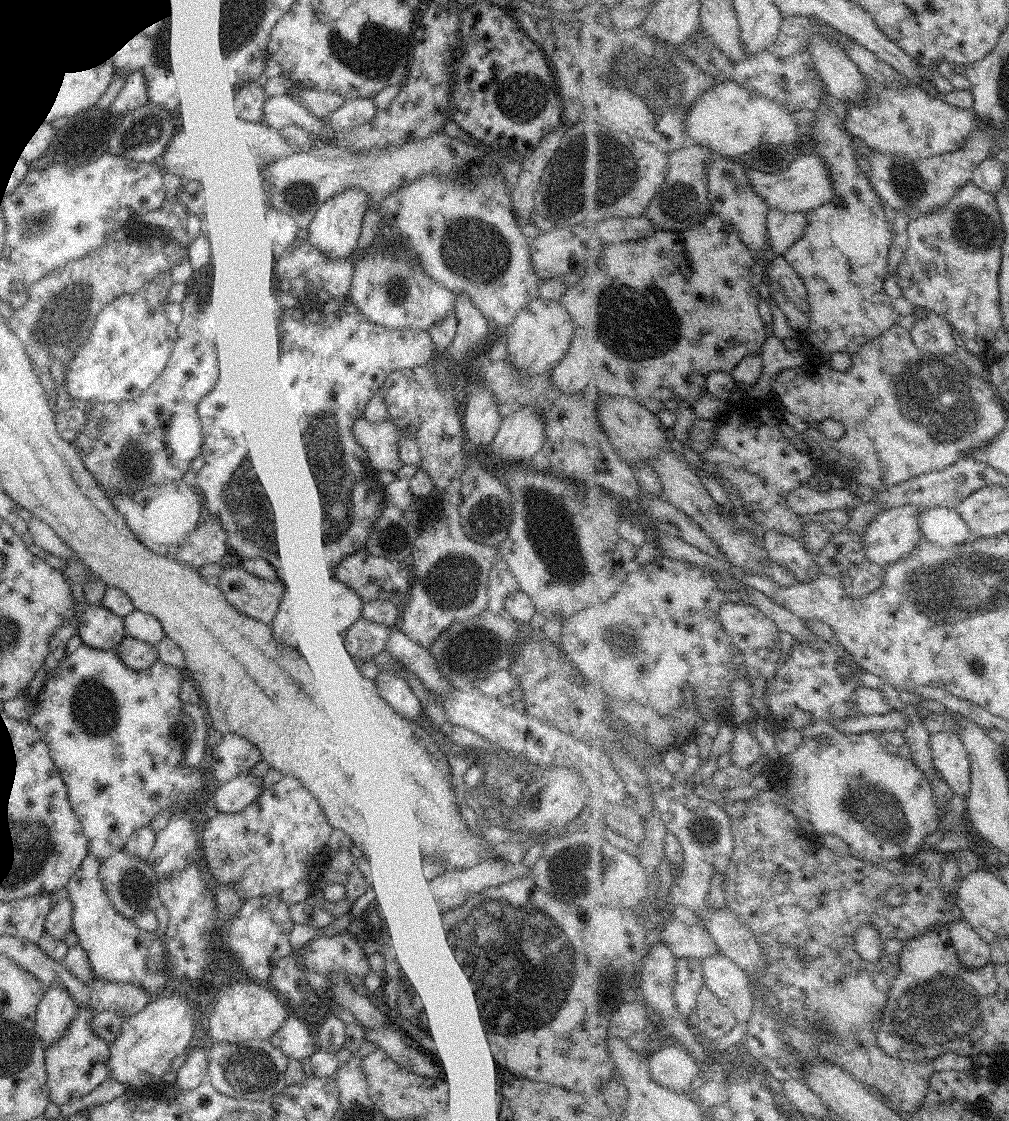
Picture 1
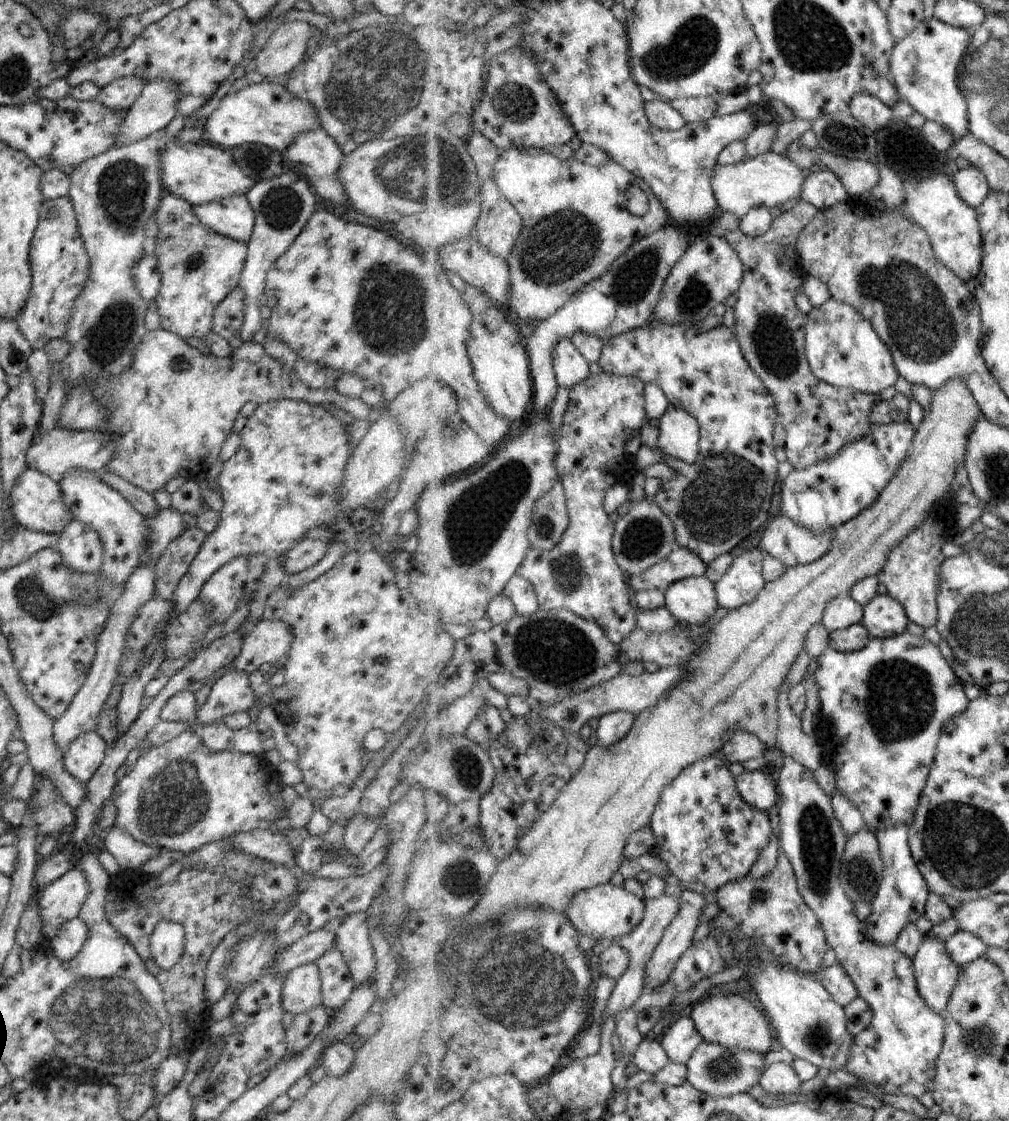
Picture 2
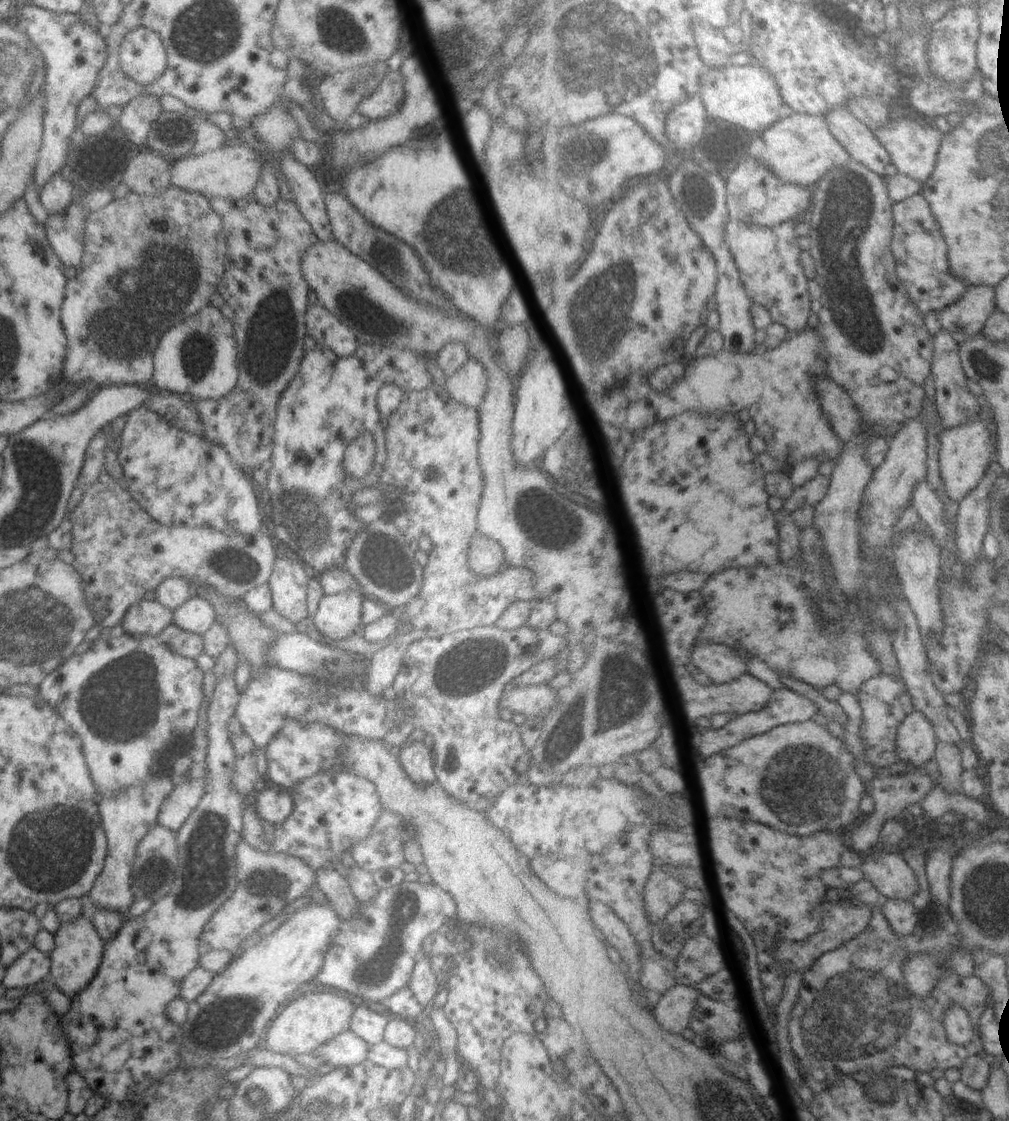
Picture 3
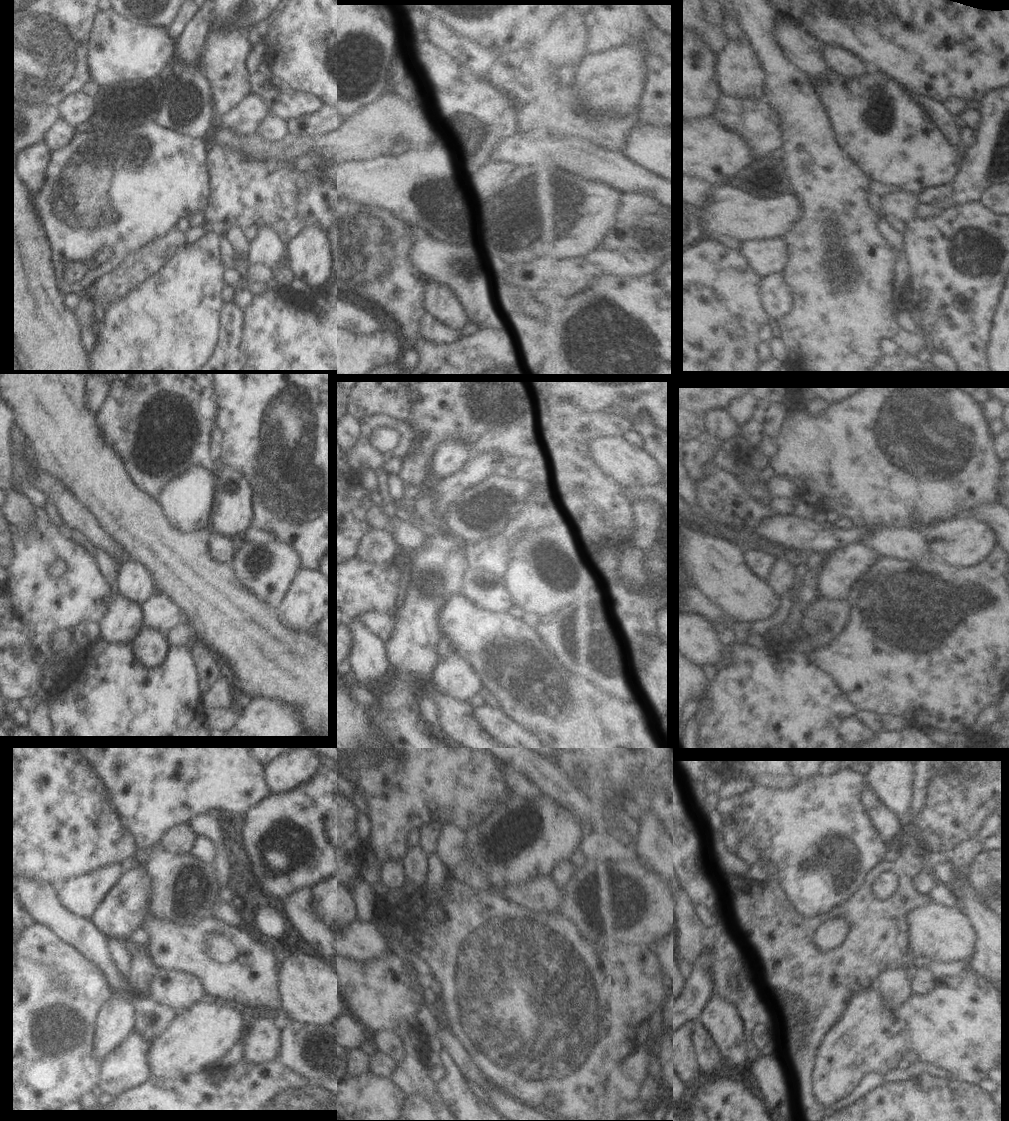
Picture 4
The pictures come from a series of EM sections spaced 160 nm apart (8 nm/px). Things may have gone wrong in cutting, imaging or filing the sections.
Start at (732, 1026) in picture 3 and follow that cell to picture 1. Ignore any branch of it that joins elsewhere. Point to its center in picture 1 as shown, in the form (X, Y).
(716, 1021)

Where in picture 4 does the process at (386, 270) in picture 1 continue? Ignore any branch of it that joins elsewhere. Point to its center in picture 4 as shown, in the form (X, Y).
(342, 314)

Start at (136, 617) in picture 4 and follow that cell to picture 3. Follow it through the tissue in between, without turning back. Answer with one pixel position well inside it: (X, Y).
(146, 618)

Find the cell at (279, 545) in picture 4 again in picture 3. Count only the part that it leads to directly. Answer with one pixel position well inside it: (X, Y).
(288, 585)

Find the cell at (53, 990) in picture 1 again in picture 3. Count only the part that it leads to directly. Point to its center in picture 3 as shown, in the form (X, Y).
(73, 961)

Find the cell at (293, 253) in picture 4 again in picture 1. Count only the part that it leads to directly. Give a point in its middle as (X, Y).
(335, 229)

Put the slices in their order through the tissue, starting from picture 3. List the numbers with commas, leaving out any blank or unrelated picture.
3, 2, 1, 4

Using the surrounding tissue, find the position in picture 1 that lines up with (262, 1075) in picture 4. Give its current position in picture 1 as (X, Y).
(190, 1093)

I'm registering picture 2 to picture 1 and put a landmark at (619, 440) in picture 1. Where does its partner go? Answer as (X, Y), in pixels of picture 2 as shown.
(405, 444)

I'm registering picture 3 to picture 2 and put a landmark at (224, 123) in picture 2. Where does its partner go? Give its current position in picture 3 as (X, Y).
(753, 111)

